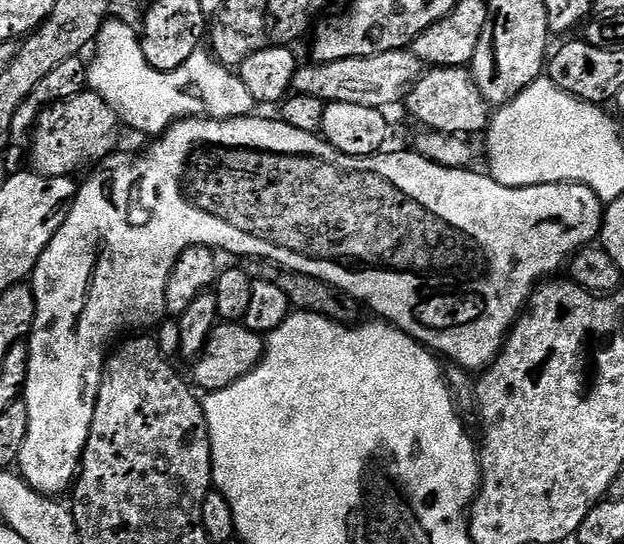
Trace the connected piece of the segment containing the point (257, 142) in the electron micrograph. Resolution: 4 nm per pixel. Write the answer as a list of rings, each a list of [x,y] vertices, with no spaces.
[[[258,117],[183,118],[181,122],[174,123],[165,132],[157,135],[151,141],[154,143],[135,162],[118,162],[115,166],[106,166],[103,170],[96,171],[86,183],[83,181],[79,185],[72,208],[64,224],[60,224],[60,232],[56,232],[48,248],[44,248],[32,275],[36,296],[36,316],[28,335],[30,359],[24,391],[24,401],[28,408],[28,436],[24,440],[24,448],[20,448],[16,466],[22,477],[26,479],[26,483],[38,493],[62,496],[58,494],[64,493],[65,490],[67,493],[71,489],[82,464],[82,453],[88,444],[92,416],[96,412],[96,400],[100,392],[108,351],[123,336],[131,332],[145,331],[142,330],[145,326],[157,327],[167,317],[166,289],[170,273],[178,263],[179,256],[188,248],[209,246],[215,252],[227,250],[230,254],[239,254],[242,260],[265,260],[284,266],[287,270],[316,276],[328,285],[348,292],[363,307],[371,306],[378,313],[375,315],[379,319],[398,327],[403,334],[410,335],[423,346],[437,352],[443,359],[450,358],[446,360],[453,365],[463,366],[465,370],[471,372],[481,372],[487,366],[491,366],[498,353],[502,351],[502,346],[506,343],[506,335],[513,330],[515,322],[526,309],[526,303],[530,301],[530,296],[536,287],[551,276],[557,275],[554,273],[561,266],[563,269],[571,256],[591,245],[601,235],[604,203],[596,196],[596,192],[592,192],[592,188],[579,182],[508,188],[501,186],[497,180],[490,177],[489,173],[477,174],[474,168],[441,166],[409,149],[408,151],[398,150],[395,154],[379,152],[368,158],[357,158],[340,153],[318,134],[300,132],[300,128],[292,128],[292,124],[283,122],[277,117],[274,117],[275,119]]]

